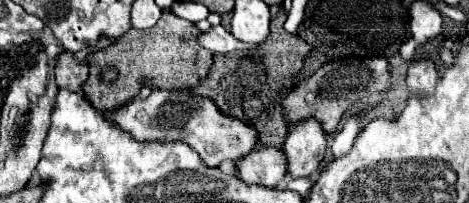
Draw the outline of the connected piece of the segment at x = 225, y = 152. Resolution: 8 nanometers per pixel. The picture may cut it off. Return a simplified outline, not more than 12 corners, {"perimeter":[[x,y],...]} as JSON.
{"perimeter":[[153,90],[109,114],[137,140],[183,140],[207,166],[241,160],[257,128],[211,98]]}

